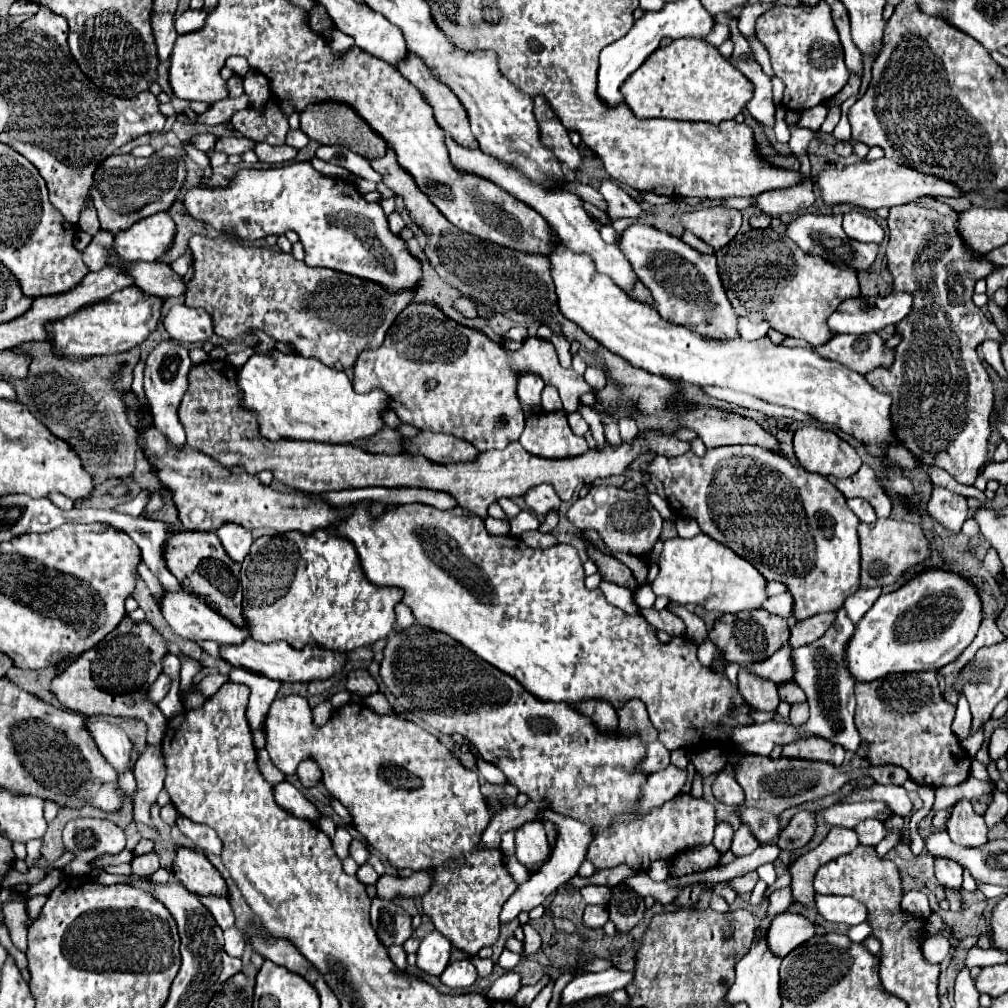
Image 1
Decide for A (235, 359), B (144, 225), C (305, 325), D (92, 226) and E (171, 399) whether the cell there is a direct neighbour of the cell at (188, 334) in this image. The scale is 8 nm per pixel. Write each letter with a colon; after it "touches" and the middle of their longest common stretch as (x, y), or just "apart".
A: apart
B: apart
C: touches (206, 312)
D: apart
E: touches (175, 341)

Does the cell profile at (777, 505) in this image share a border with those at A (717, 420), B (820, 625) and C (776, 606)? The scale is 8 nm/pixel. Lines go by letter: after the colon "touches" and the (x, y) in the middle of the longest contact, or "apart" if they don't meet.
A: touches (744, 443)
B: touches (813, 614)
C: touches (792, 605)

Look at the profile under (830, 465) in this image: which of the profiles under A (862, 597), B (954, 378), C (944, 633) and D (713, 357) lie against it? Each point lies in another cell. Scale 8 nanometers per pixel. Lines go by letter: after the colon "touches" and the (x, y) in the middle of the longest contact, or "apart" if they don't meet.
A: apart
B: apart
C: apart
D: touches (827, 427)

